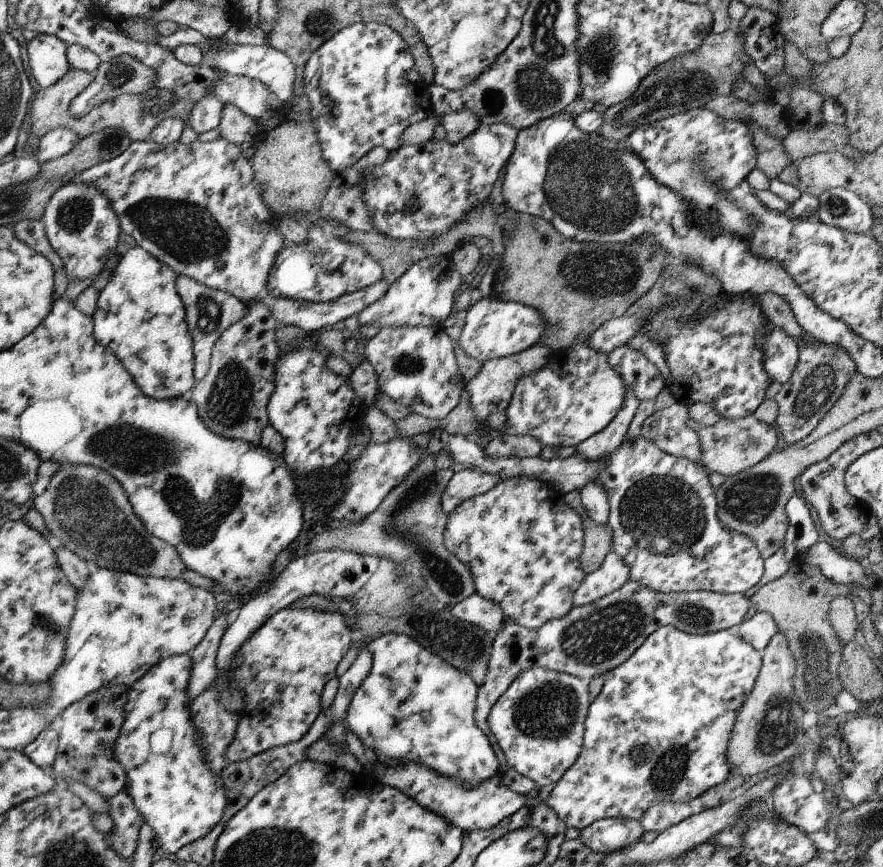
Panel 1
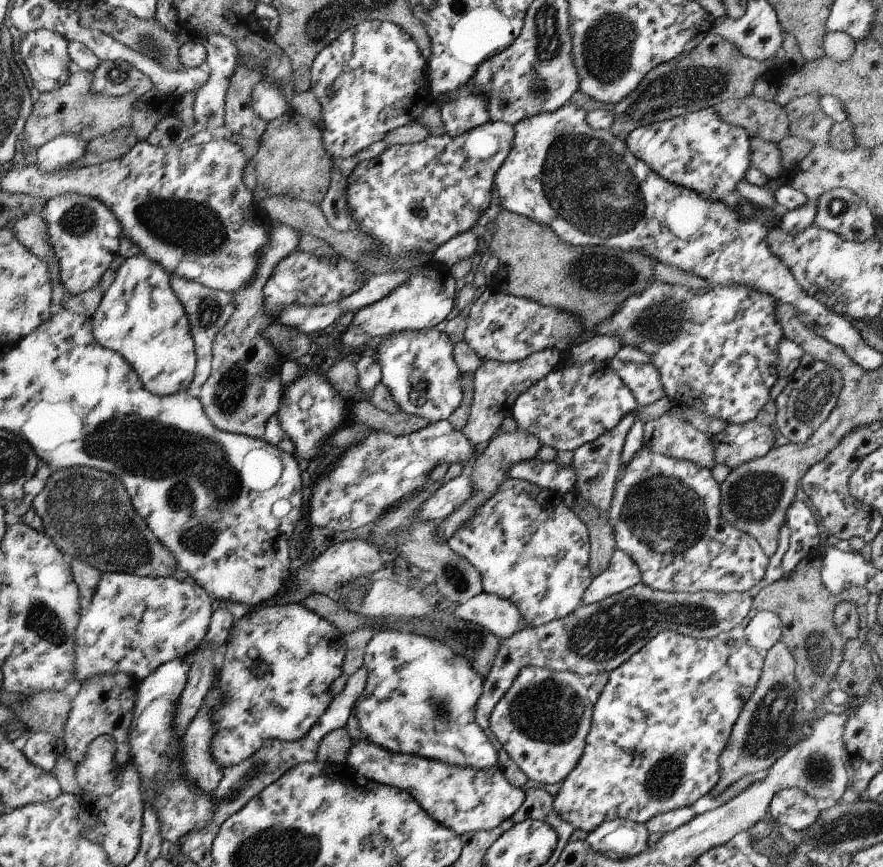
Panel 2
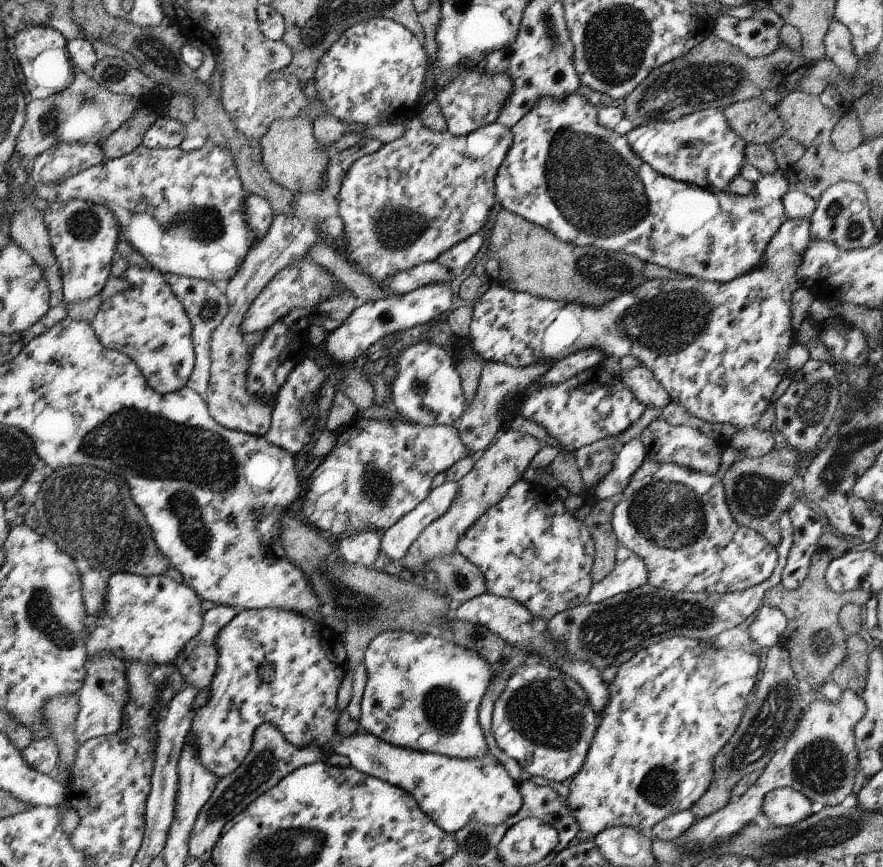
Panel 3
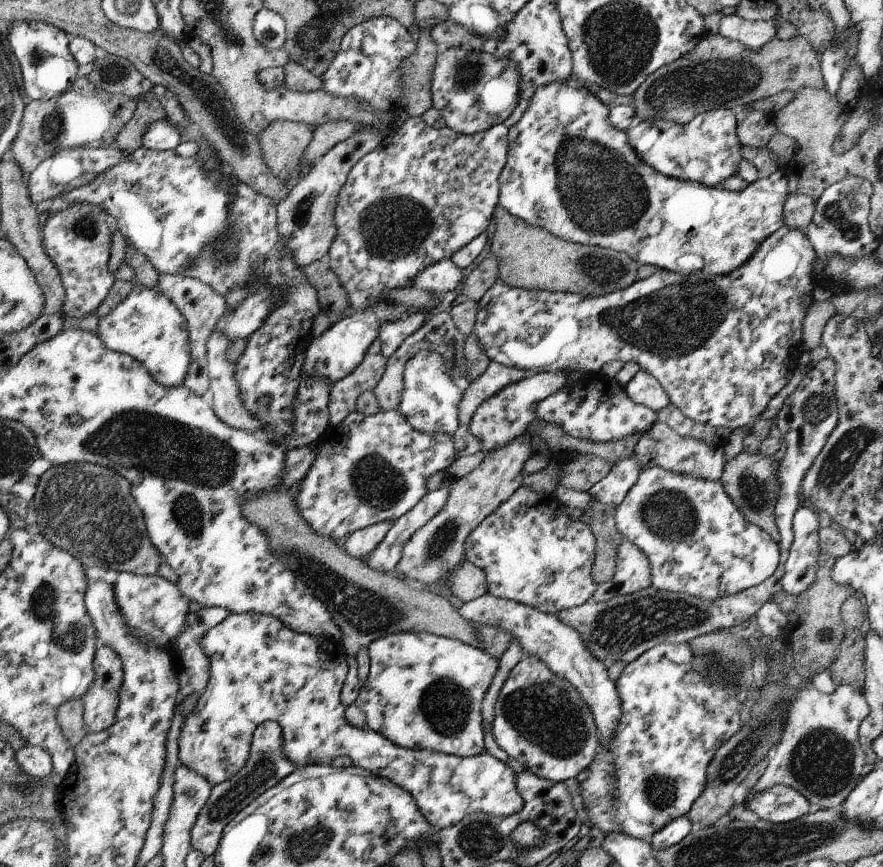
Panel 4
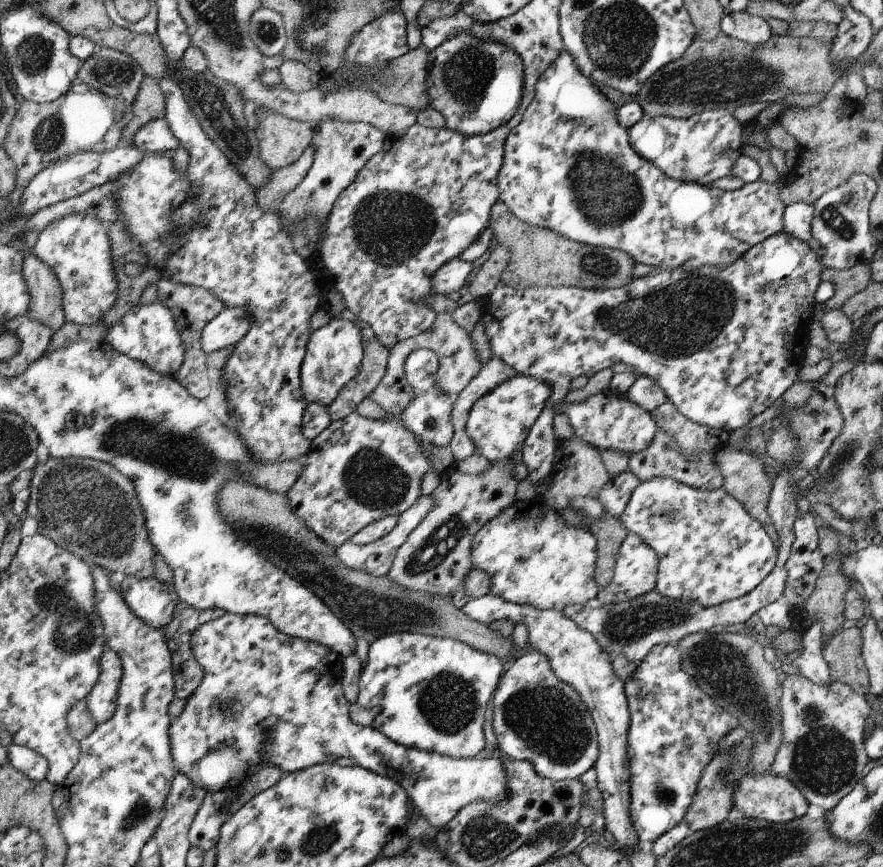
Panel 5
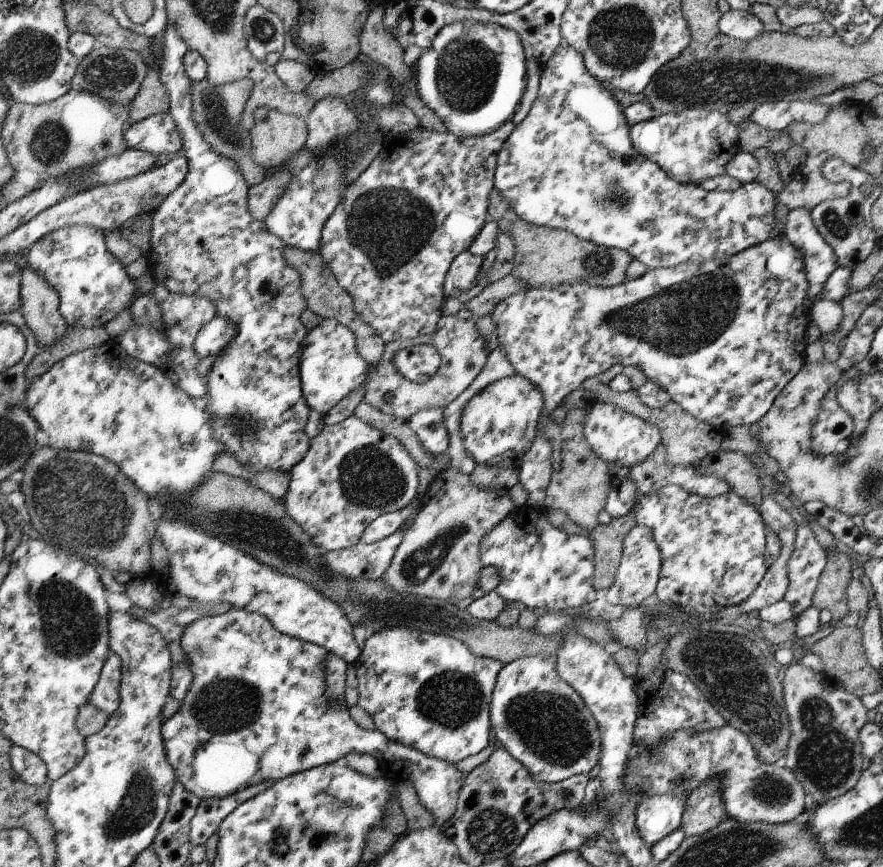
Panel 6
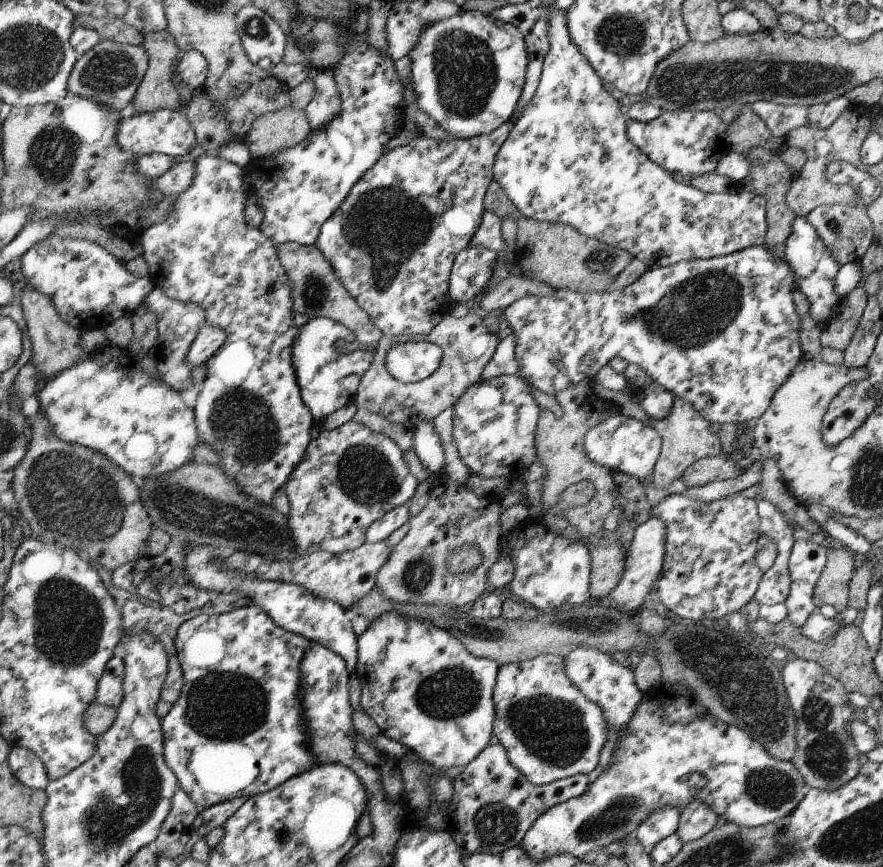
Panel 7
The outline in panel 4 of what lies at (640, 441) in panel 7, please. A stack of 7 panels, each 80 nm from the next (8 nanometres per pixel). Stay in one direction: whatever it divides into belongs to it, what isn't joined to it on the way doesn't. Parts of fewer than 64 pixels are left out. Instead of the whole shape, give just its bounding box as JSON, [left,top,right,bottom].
[537,370,657,442]

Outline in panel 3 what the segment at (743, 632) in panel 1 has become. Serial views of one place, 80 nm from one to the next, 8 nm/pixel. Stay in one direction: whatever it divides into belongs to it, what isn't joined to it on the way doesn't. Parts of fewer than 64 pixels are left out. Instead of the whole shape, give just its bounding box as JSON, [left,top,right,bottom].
[749,605,787,648]

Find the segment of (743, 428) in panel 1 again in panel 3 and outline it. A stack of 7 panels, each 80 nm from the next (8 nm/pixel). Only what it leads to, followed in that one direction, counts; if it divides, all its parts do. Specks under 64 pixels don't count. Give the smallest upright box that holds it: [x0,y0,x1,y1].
[728,427,776,458]

